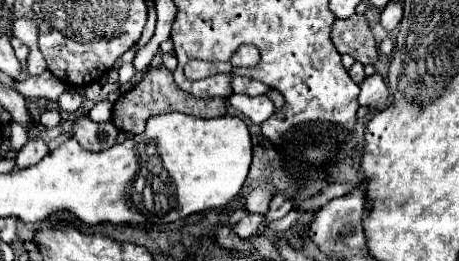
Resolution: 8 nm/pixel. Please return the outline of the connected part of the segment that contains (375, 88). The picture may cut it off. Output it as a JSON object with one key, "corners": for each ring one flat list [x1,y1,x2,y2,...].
{"corners":[[379,73,367,77,361,83,361,93,359,93,359,103,369,107,371,111,377,111,389,103,389,89]]}

